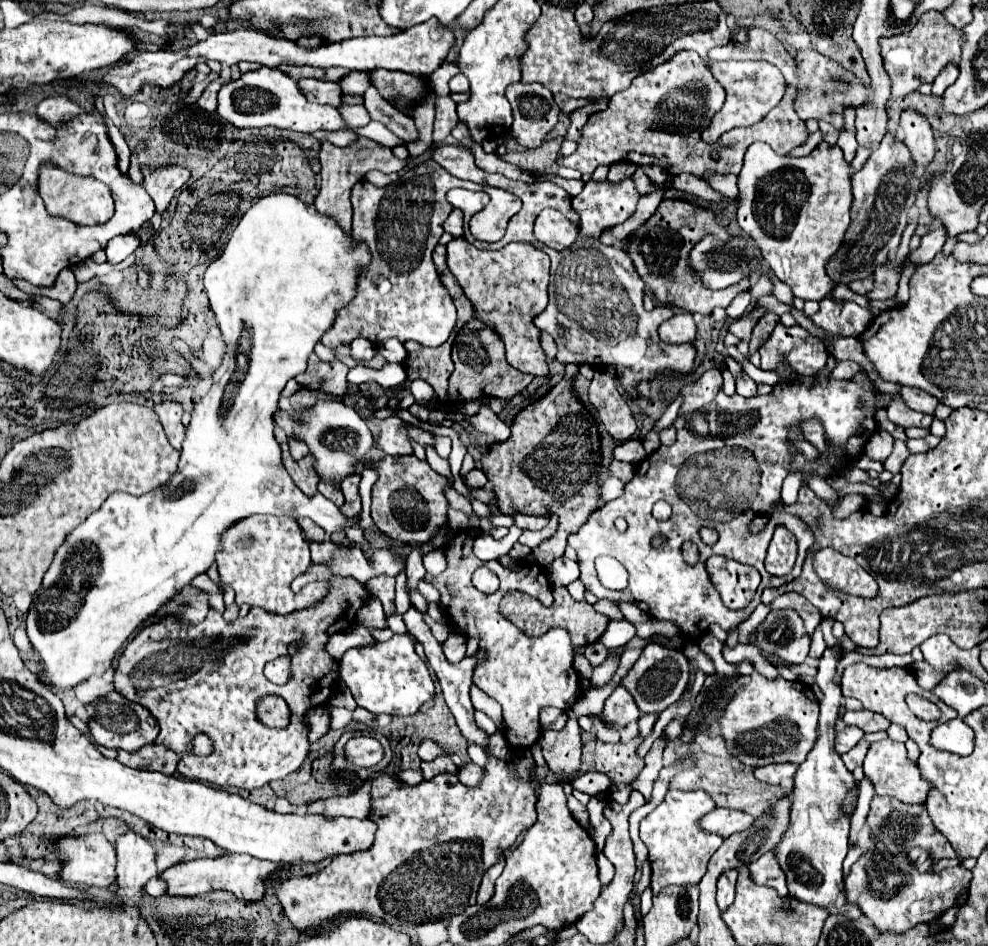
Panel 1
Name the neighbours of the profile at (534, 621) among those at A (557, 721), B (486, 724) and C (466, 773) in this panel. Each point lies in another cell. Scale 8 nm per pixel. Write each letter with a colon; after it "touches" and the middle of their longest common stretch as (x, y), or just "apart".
A: apart
B: apart
C: apart

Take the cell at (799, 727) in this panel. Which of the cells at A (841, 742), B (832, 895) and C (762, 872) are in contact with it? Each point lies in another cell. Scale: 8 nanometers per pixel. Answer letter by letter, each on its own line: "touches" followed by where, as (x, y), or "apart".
A: apart
B: touches (817, 733)
C: apart

